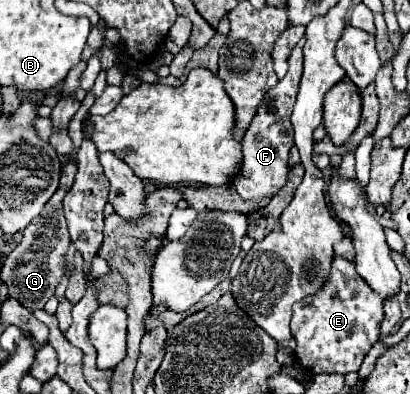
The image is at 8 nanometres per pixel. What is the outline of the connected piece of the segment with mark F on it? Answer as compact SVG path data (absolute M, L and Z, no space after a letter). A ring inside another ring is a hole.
M301 39L289 59L287 59L287 75L279 79L275 87L265 93L249 129L245 131L243 137L243 167L233 179L235 191L245 199L271 199L285 183L287 183L287 159L289 159L289 149L293 147L293 125L291 125L291 111L297 99L297 89L301 81L301 69L303 69L303 45L305 39Z

